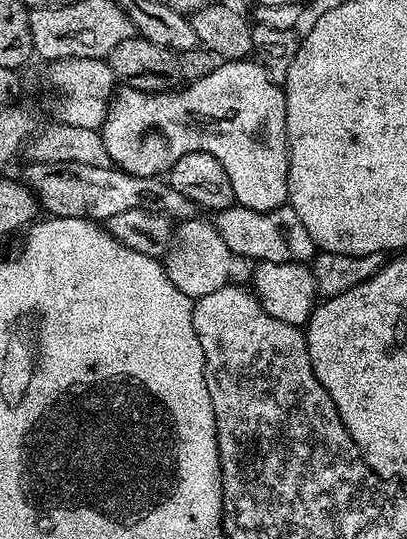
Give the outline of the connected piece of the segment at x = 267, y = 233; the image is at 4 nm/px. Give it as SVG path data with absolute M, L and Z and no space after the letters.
M240 204L229 205L226 209L217 210L213 218L214 226L220 231L220 239L228 243L230 252L235 258L247 257L250 263L267 261L268 263L306 263L315 256L316 246L312 235L308 235L308 230L304 228L304 223L300 223L300 215L290 208L289 204L282 205L279 209L272 211L252 211L248 207Z

